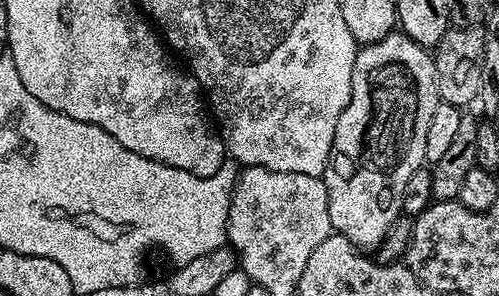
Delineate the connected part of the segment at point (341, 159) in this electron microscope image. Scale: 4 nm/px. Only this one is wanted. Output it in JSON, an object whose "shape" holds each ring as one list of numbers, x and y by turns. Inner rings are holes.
{"shape":[[395,31,384,39,380,39,371,45,363,45,356,55,356,63,352,71,352,91,344,111,340,111,340,119,336,123,336,135,332,139,332,151,326,164,324,180,328,187,328,215,330,216,330,227,333,232,344,235,357,249,363,251,377,250,378,244,388,235,388,231,396,223,396,219,403,216,402,200,404,199,404,187,408,179,417,169,427,164,424,155,424,135,428,135,428,123,432,119,439,103,438,80,436,79,436,67,431,50,425,49,420,43,408,39,408,35,401,31]]}

